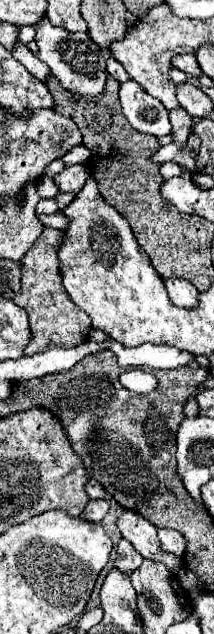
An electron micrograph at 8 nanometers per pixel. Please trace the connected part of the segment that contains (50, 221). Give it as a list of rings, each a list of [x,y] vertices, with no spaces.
[[[57,212],[57,214],[51,214],[51,216],[47,216],[47,214],[41,214],[41,216],[39,216],[39,220],[43,222],[43,226],[57,228],[57,230],[63,230],[65,226],[69,226],[69,218],[67,218],[65,214],[61,214],[61,212]]]

